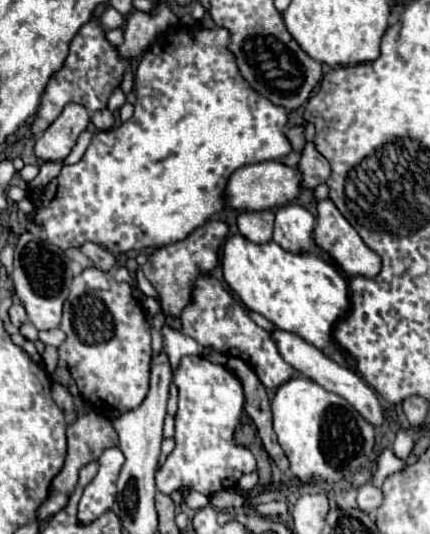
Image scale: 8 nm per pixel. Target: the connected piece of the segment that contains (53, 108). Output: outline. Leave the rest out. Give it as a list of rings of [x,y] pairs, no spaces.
[[[92,18],[88,24],[84,24],[78,30],[74,40],[70,42],[70,54],[64,60],[64,66],[48,80],[44,96],[42,96],[40,110],[34,116],[30,132],[34,136],[42,134],[42,130],[46,130],[46,126],[50,126],[50,122],[54,122],[54,118],[58,118],[58,114],[62,112],[62,108],[68,102],[78,102],[78,104],[86,106],[86,110],[90,110],[90,112],[106,108],[108,96],[112,94],[112,90],[116,86],[120,86],[122,76],[124,76],[128,66],[130,64],[126,60],[122,60],[118,56],[116,48],[106,40],[104,30],[100,26],[100,20]]]

